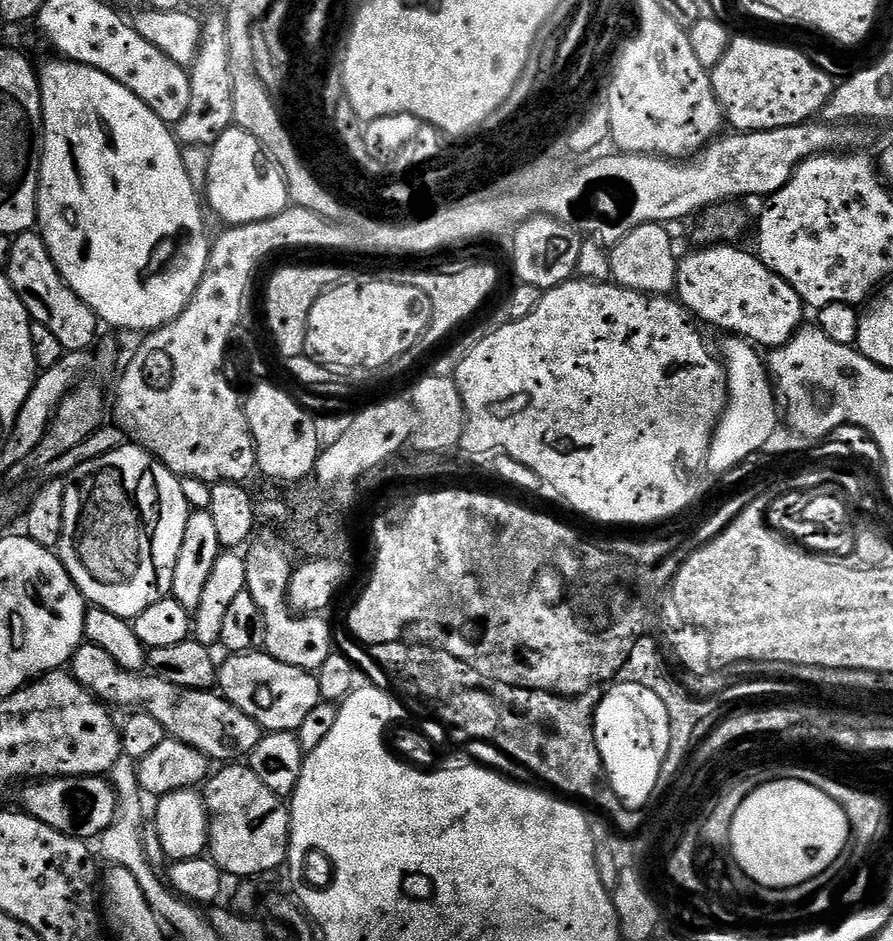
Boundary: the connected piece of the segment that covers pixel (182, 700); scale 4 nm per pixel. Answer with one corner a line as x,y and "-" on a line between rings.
81,644
70,661
70,670
77,681
103,703
118,702
125,708
148,712
162,723
169,737
194,746
212,762
243,761
258,746
262,735
260,723
250,714
242,714
227,696
216,690
187,689
172,685
148,672
132,672
120,667
101,647

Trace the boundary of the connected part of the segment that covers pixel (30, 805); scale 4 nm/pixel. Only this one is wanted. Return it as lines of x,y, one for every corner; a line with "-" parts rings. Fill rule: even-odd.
49,776
23,785
19,807
46,826
85,842
95,841
114,822
116,789
104,776

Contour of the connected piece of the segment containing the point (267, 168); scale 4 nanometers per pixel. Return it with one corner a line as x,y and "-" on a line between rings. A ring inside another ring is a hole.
233,126
218,138
209,151
206,204
228,226
269,220
290,207
288,180
279,162
266,146
262,146
262,142
258,142
258,138
254,138
254,134

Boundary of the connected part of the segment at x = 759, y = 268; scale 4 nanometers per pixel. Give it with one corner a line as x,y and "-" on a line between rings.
713,244
700,246
689,256
681,255
676,266
675,299
684,305
685,312
691,312
701,325
721,328
724,334
735,334
753,345
765,344
768,350
780,348
805,323
806,305
800,295
778,274
771,272
751,251
743,252
732,244

